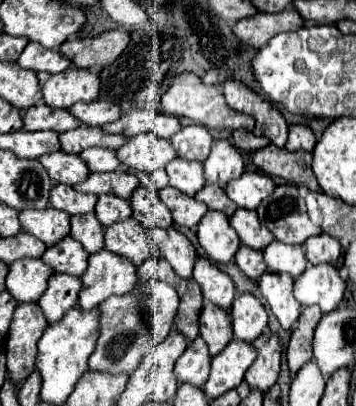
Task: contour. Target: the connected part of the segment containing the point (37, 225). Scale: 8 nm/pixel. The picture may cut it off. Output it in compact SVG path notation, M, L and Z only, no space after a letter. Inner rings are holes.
M54 207L48 209L26 209L20 213L22 229L38 237L46 247L56 245L70 233L70 215Z

